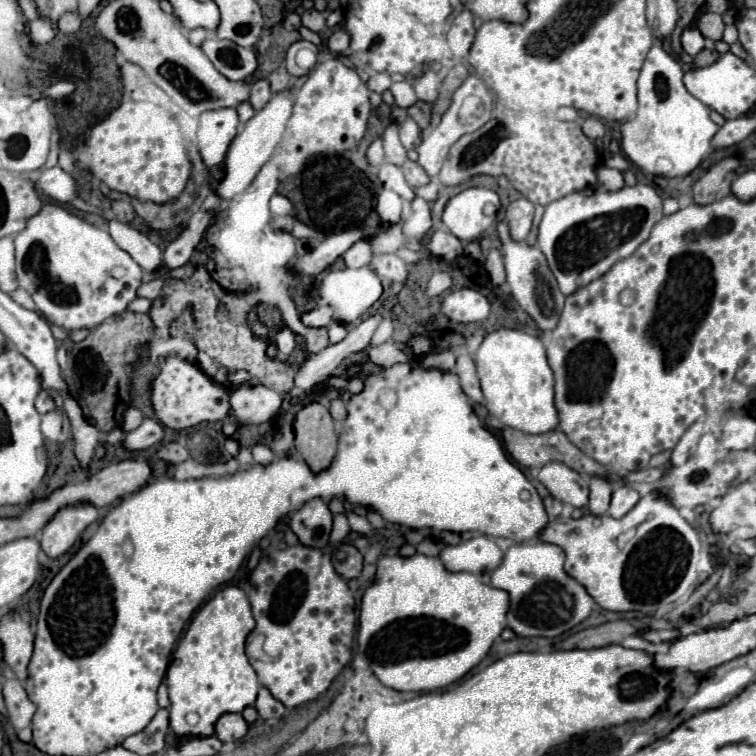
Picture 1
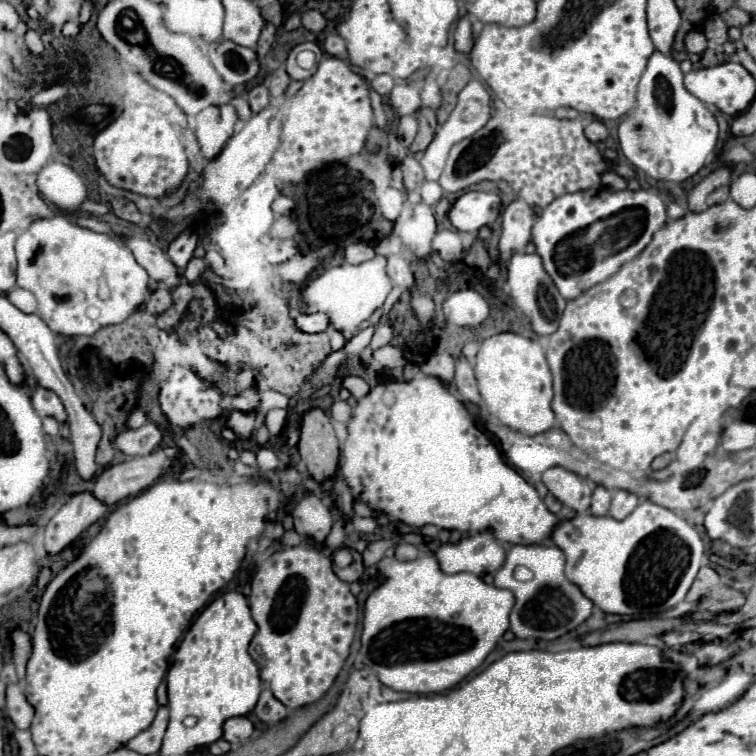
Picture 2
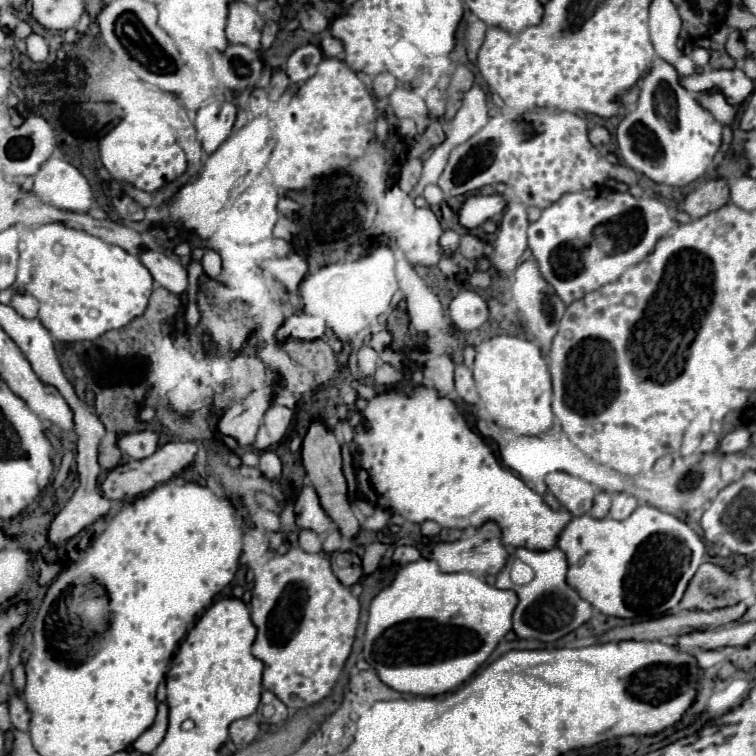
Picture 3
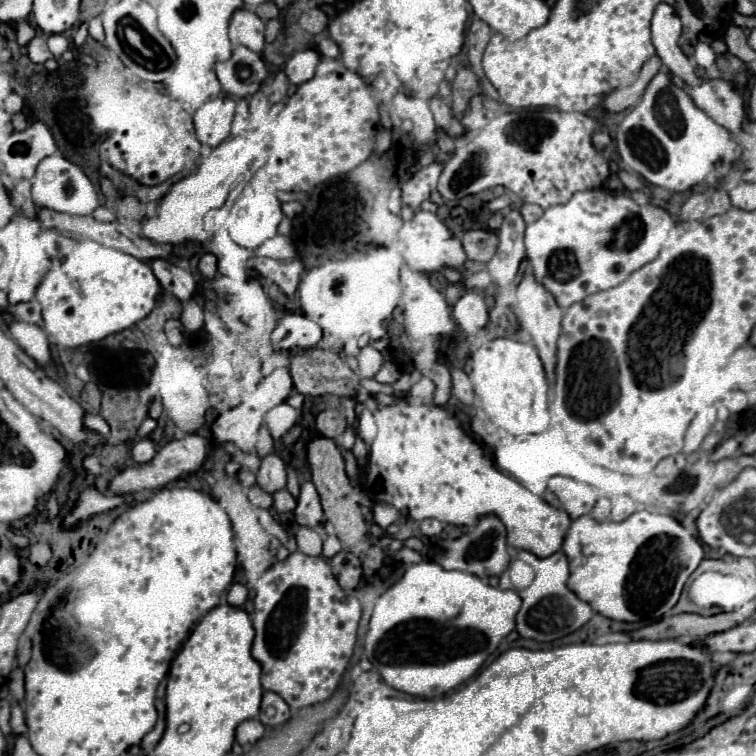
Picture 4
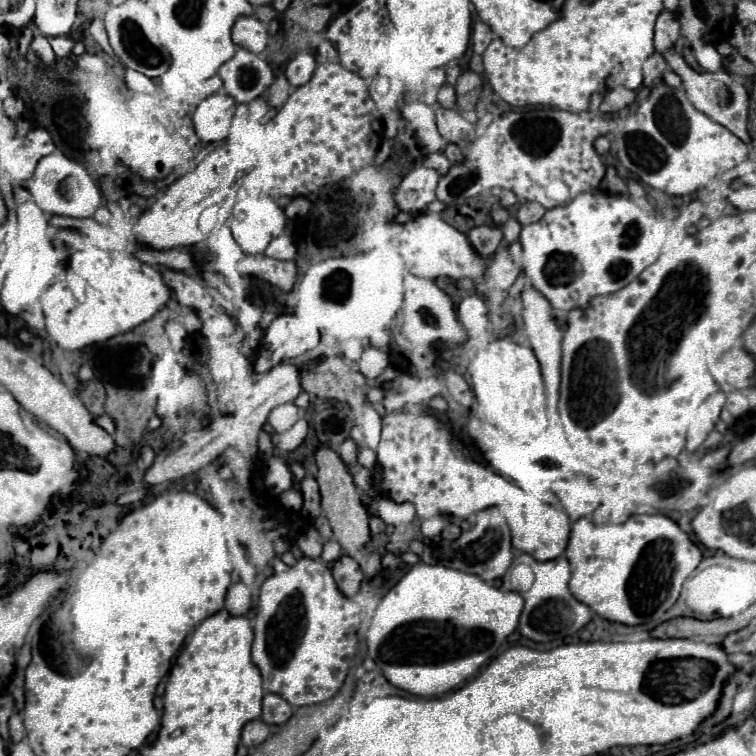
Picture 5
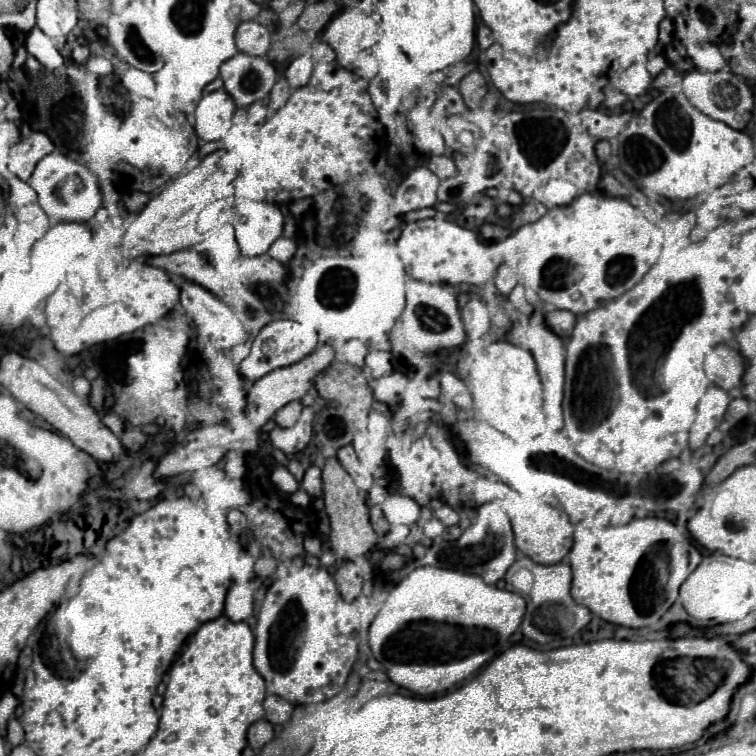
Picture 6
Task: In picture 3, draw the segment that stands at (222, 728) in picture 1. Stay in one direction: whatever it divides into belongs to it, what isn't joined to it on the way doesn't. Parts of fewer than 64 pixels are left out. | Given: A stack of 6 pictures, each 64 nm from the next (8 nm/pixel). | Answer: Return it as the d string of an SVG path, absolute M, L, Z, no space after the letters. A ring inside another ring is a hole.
M242 718L242 720L236 720L230 728L230 740L236 744L236 746L248 746L256 734L258 734L260 726L254 718Z

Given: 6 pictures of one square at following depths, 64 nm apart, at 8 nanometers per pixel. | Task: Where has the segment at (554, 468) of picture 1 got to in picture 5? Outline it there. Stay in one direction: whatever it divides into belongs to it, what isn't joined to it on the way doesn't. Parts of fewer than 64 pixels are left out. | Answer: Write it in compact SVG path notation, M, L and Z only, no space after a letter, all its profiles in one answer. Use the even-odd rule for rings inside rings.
M558 482L554 486L554 494L558 496L572 522L582 516L590 516L600 506L600 496L594 492L590 494L590 490L580 490L576 482Z

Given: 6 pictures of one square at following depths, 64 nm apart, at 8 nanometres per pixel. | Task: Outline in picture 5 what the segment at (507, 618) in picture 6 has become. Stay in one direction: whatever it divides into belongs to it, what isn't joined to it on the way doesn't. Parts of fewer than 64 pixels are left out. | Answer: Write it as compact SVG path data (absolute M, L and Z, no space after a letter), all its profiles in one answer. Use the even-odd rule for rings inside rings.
M418 562L382 598L366 634L368 654L384 672L388 682L396 688L418 694L422 698L442 696L444 692L450 692L452 688L474 676L496 654L500 642L516 630L522 608L524 598L518 592L502 592L480 580L480 576L476 574Z

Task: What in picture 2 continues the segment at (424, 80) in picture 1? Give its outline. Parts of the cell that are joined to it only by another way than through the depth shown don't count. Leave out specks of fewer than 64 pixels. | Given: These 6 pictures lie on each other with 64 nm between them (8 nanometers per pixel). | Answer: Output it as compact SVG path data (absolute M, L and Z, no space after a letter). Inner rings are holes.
M428 82L422 90L422 104L432 108L432 110L438 110L440 104L442 104L442 92L440 92L440 86L436 82Z

